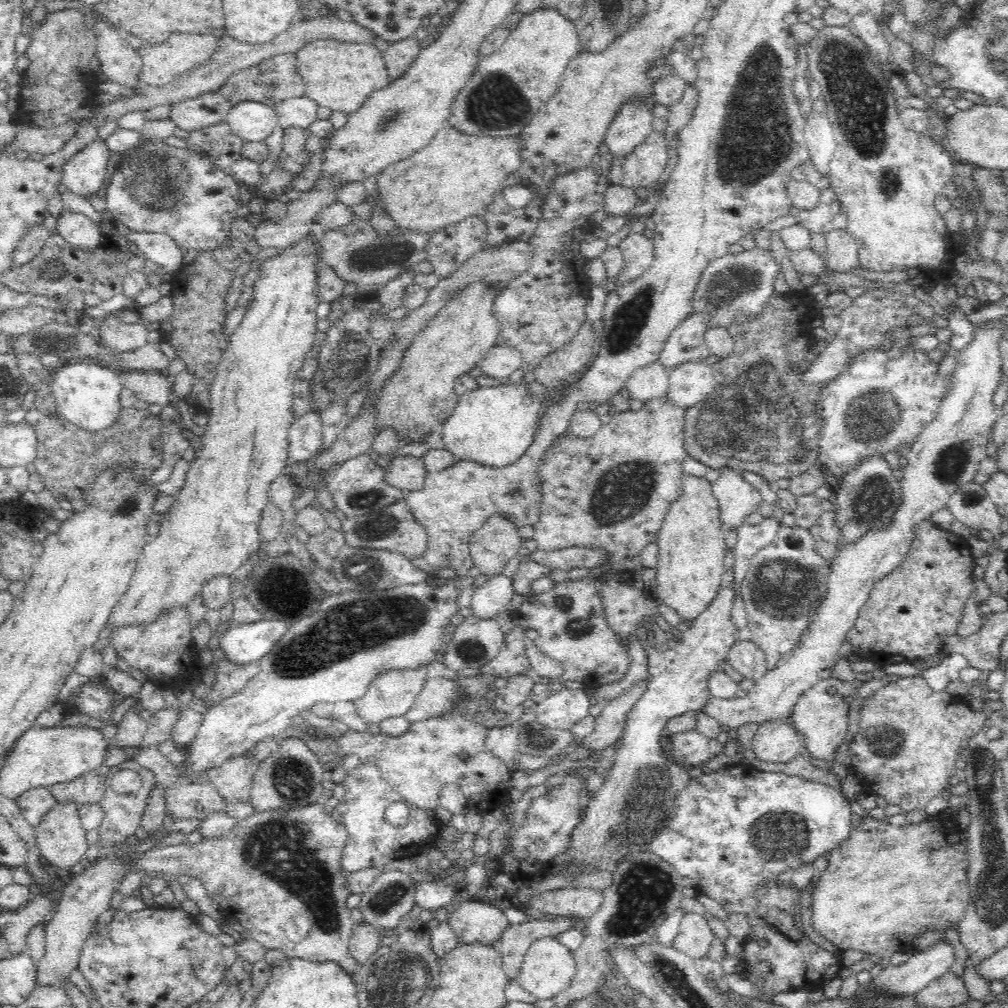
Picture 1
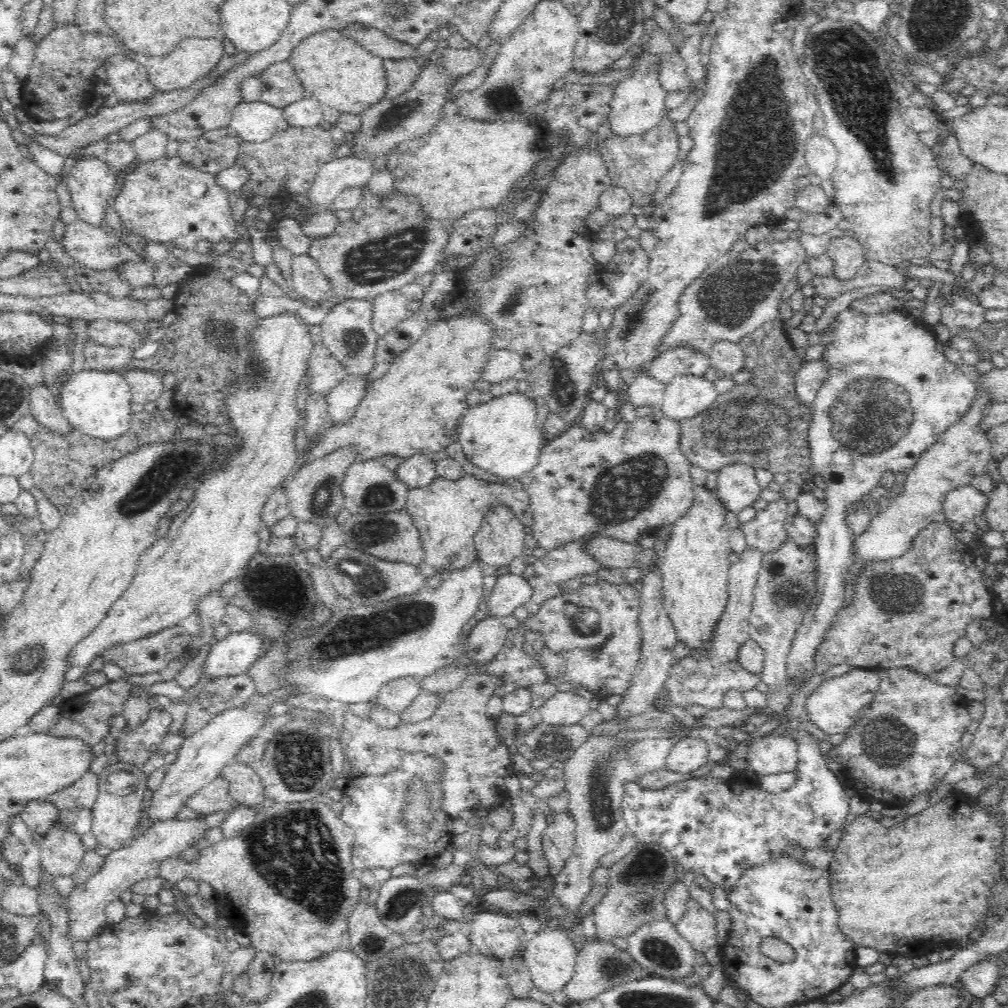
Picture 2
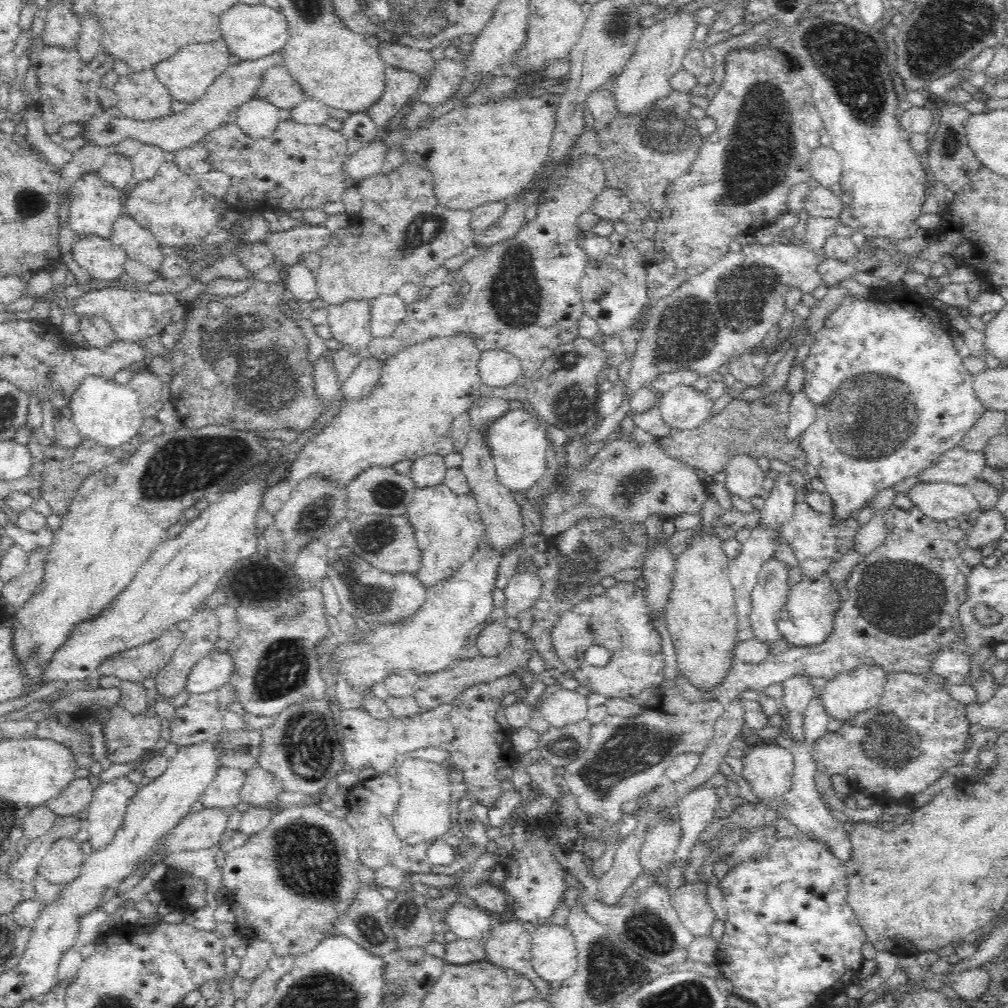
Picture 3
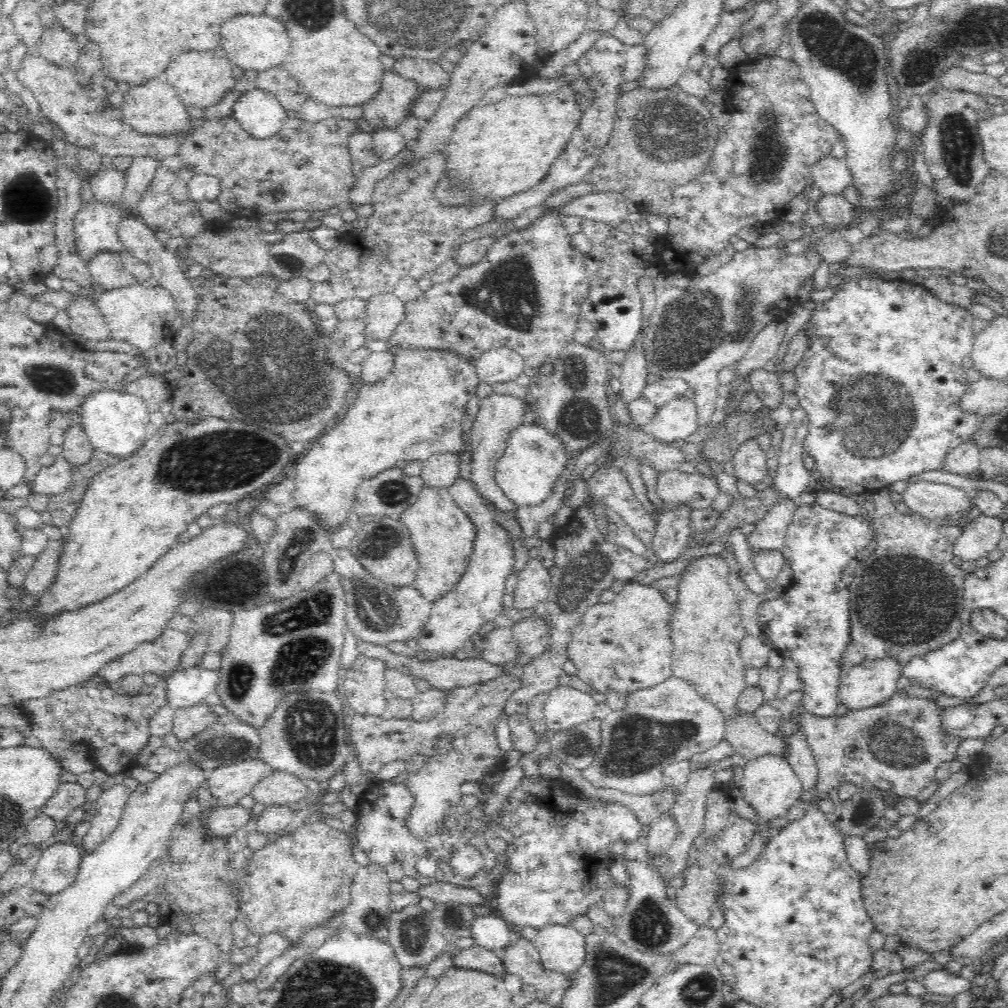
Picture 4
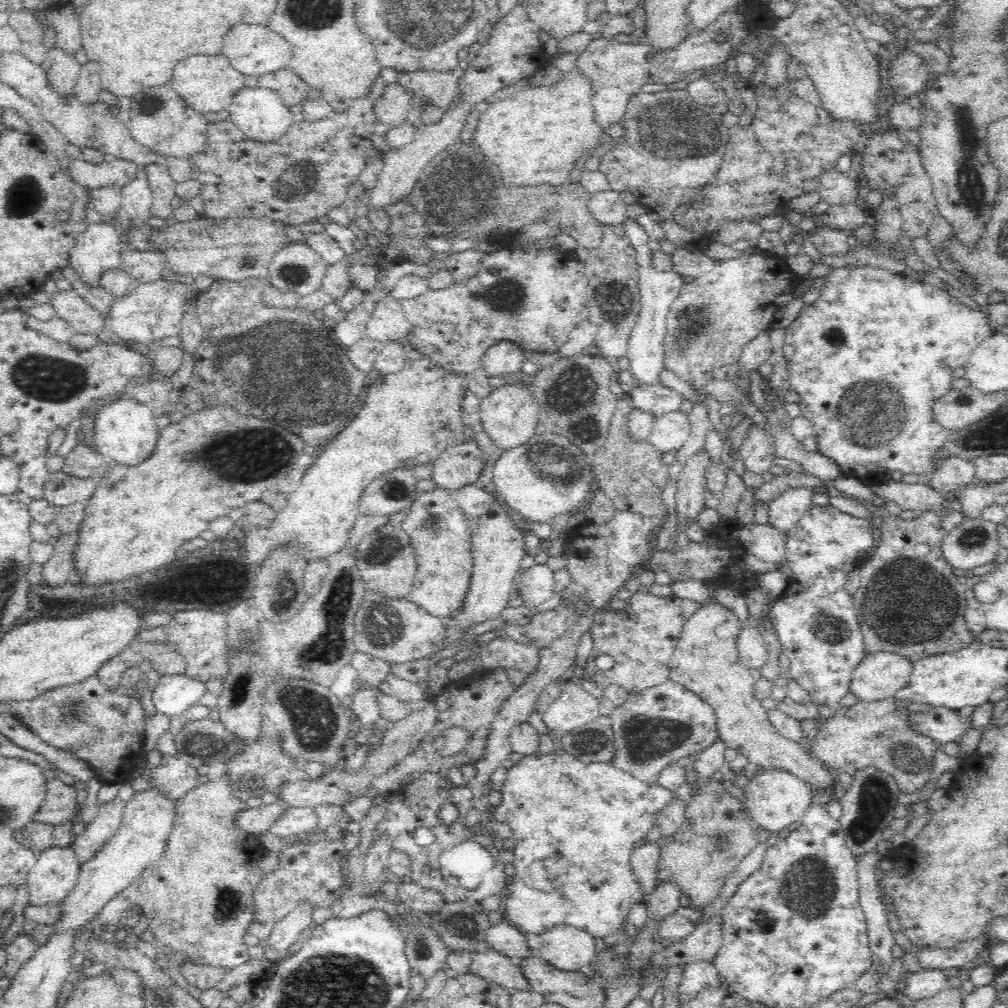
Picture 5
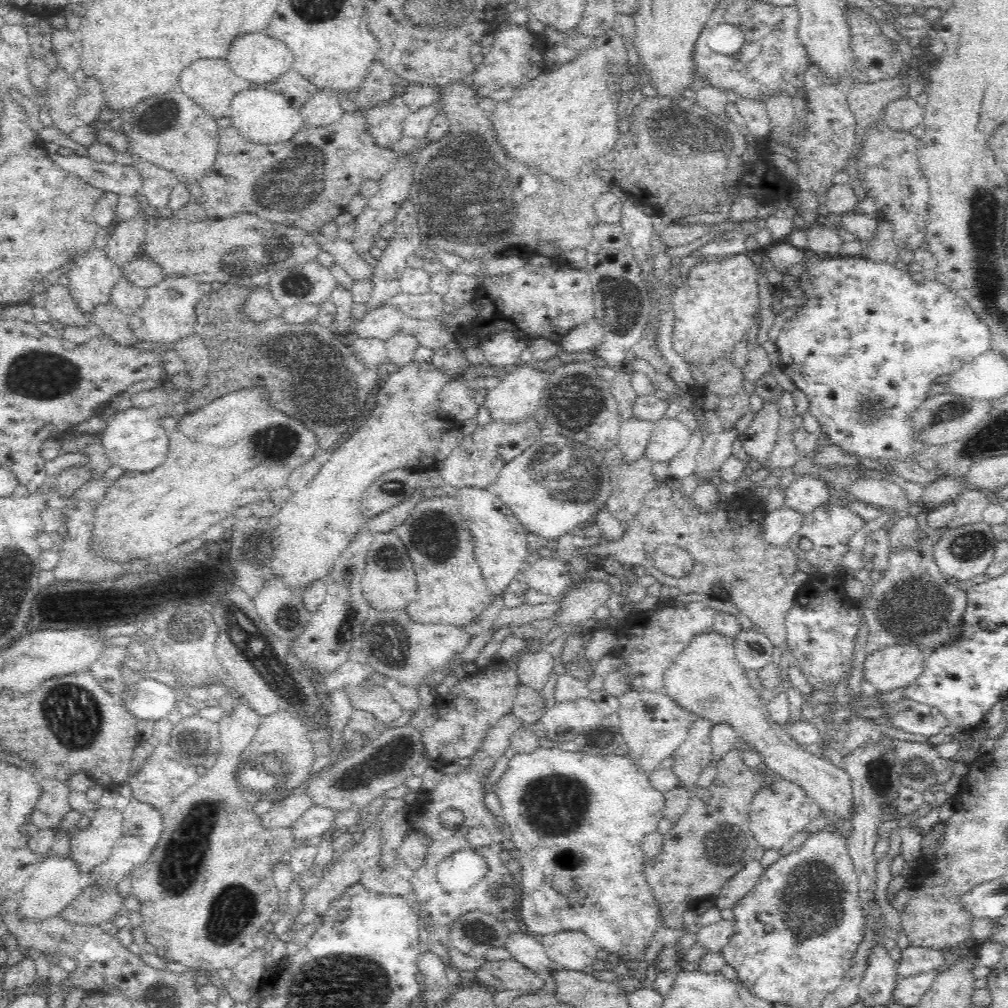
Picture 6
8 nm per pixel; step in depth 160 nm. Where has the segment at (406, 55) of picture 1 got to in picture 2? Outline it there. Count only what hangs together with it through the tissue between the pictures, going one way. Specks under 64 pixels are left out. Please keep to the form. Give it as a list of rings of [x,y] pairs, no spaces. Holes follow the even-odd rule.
[[[386,58],[383,59],[383,65],[387,76],[387,91],[384,97],[387,100],[394,100],[412,88],[412,84],[420,75],[423,63],[411,58],[404,60]]]

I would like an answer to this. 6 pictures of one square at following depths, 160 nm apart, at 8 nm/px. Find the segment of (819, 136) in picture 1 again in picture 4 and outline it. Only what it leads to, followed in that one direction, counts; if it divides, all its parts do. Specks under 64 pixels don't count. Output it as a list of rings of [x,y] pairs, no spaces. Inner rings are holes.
[[[832,155],[814,164],[812,178],[823,195],[840,195],[848,186],[854,186],[854,178],[844,159]]]

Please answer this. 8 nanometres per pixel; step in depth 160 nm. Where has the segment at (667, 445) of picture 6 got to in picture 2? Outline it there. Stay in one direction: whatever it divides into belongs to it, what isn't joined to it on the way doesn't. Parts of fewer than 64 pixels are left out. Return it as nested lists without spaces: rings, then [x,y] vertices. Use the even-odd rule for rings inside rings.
[[[711,375],[705,377],[680,376],[665,386],[660,408],[665,418],[679,423],[702,415],[715,406],[719,398]]]

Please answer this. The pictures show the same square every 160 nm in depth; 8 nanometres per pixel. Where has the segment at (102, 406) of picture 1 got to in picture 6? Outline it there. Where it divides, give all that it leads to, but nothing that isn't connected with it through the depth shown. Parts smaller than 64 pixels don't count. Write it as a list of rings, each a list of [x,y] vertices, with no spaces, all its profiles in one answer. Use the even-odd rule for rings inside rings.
[[[131,407],[128,410],[116,412],[112,418],[107,417],[106,428],[101,433],[101,444],[112,464],[121,466],[127,472],[152,472],[166,463],[170,453],[170,438],[166,430],[162,428],[160,420],[156,420],[148,410],[139,412],[138,409]]]

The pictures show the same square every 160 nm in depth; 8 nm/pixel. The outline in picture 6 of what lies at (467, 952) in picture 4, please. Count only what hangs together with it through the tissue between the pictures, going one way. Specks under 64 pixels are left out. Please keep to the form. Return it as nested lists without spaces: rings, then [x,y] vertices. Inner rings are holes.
[[[514,958],[486,961],[474,972],[481,984],[489,986],[494,991],[524,990],[533,993],[546,986],[546,982],[538,978],[534,971]]]

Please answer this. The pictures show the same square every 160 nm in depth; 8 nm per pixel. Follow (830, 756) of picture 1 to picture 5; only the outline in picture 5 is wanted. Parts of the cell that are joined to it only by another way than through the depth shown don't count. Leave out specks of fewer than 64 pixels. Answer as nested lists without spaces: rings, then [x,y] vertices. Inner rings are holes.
[[[888,651],[868,654],[854,670],[849,692],[860,701],[892,697],[910,680],[913,662],[906,656]]]

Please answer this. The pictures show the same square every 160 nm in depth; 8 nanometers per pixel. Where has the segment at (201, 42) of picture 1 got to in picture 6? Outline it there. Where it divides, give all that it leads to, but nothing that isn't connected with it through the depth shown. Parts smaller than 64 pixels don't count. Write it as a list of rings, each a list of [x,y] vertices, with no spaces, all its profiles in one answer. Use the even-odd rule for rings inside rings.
[[[202,60],[202,62],[194,62],[192,66],[188,66],[182,72],[180,78],[180,88],[184,90],[186,96],[190,96],[192,100],[198,102],[198,106],[216,118],[222,116],[230,116],[230,102],[232,98],[248,88],[248,82],[244,78],[234,76],[234,72],[230,70],[226,60]]]

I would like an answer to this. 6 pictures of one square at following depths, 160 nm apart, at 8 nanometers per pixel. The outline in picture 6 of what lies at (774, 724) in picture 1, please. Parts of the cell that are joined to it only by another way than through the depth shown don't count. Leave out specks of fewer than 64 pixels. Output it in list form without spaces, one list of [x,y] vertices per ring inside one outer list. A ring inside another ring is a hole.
[[[788,779],[770,781],[769,786],[758,790],[752,804],[749,804],[749,827],[755,842],[766,850],[781,850],[788,840],[808,828],[808,825],[818,816],[822,808],[814,802],[806,791],[795,782]]]

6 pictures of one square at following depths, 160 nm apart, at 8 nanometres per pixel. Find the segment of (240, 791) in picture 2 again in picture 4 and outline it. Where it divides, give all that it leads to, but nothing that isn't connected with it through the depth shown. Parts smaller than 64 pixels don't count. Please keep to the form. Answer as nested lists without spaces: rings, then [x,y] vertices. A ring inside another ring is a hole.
[[[270,774],[260,780],[250,792],[256,802],[267,806],[280,806],[302,802],[310,796],[310,790],[305,781],[300,782],[290,774]]]

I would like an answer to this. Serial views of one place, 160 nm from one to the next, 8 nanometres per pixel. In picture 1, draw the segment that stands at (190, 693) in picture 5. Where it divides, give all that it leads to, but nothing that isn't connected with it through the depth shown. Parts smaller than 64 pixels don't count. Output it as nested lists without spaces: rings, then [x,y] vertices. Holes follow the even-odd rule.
[[[262,619],[252,624],[233,624],[219,638],[220,650],[231,664],[259,663],[287,630],[287,624],[281,620]]]

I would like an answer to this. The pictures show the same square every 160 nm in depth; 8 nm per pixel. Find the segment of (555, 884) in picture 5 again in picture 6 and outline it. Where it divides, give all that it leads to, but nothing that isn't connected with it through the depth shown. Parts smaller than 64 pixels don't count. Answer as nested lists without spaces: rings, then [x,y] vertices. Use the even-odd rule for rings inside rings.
[[[556,745],[552,748],[539,746],[529,753],[517,754],[508,762],[504,774],[496,785],[492,786],[493,792],[498,795],[501,802],[501,812],[505,819],[505,824],[509,826],[512,840],[520,856],[522,864],[522,886],[523,895],[521,901],[520,915],[525,931],[532,935],[552,935],[562,931],[582,931],[595,944],[596,948],[608,952],[608,954],[618,954],[622,962],[633,964],[640,962],[645,956],[645,950],[650,946],[650,942],[656,938],[654,936],[659,928],[663,927],[661,920],[661,907],[657,904],[653,889],[649,886],[646,876],[642,874],[644,862],[648,862],[646,854],[642,852],[642,838],[645,834],[658,828],[658,823],[665,816],[665,796],[652,788],[647,773],[640,770],[638,765],[630,759],[629,755],[621,754],[588,754],[571,747]]]

